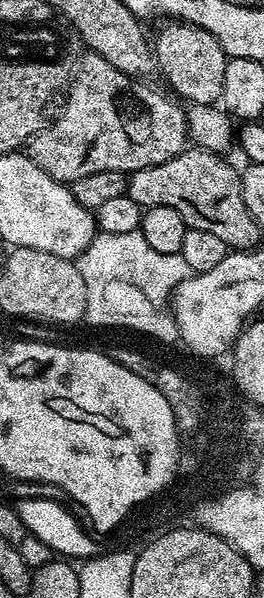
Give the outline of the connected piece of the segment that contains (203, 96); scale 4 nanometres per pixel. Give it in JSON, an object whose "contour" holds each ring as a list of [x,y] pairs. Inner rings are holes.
{"contour":[[[165,23],[152,38],[155,65],[165,76],[165,81],[174,89],[182,102],[194,105],[212,105],[220,102],[223,91],[223,71],[227,60],[226,49],[205,29],[188,23]]]}

